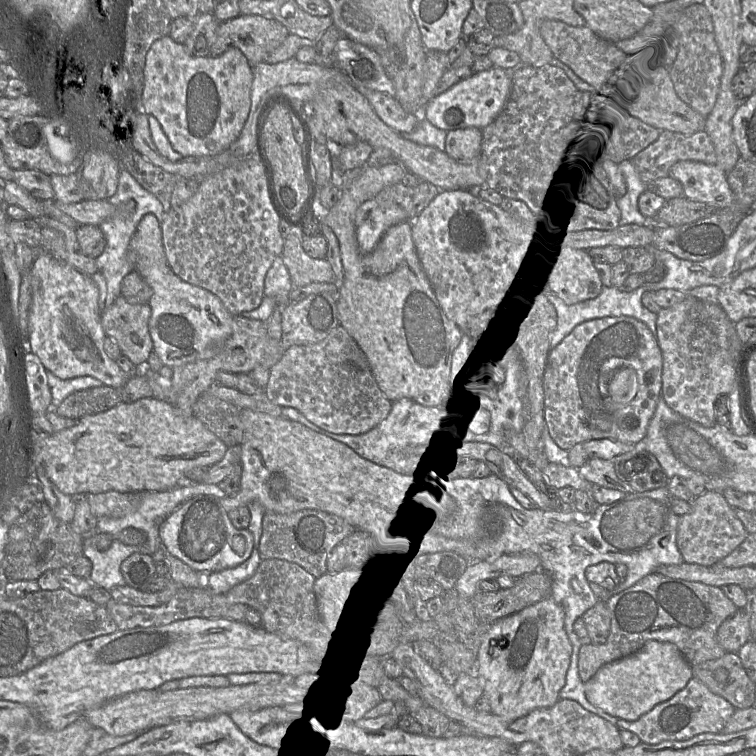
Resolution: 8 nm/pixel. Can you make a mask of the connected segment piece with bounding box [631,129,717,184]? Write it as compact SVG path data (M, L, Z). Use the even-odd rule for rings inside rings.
M662 130L658 138L631 159L634 168L642 180L647 184L658 178L666 177L670 168L679 161L691 160L705 164L716 164L717 156L714 145L705 130L699 130L691 135Z

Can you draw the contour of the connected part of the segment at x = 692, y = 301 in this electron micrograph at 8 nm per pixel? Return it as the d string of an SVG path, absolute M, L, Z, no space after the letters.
M691 295L657 313L655 336L662 354L661 397L673 411L705 427L716 423L715 402L719 396L728 395L735 384L735 359L730 353L733 334L737 334L735 323L719 304L699 301Z

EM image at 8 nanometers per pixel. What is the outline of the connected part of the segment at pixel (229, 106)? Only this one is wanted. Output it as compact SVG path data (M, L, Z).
M169 35L163 36L154 41L146 54L144 67L144 89L142 93L142 105L144 111L148 115L153 115L157 118L163 131L168 137L171 146L175 151L185 156L213 156L220 154L229 148L229 146L239 137L243 126L249 115L251 107L251 86L253 81L252 66L241 52L236 47L228 48L223 54L213 57L211 55L205 57L193 57L189 55L183 43L175 42Z

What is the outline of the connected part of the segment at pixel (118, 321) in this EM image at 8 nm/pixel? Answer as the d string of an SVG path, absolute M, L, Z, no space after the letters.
M120 295L102 314L102 327L106 336L120 347L139 368L144 368L153 351L149 330L151 307L146 304L131 304Z

